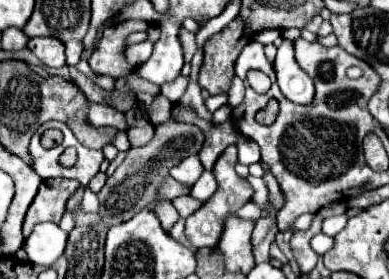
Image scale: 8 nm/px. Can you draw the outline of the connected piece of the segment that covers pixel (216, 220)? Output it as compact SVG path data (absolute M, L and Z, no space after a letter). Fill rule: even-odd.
M228 146L220 158L216 160L214 168L212 168L212 174L216 176L216 182L218 182L218 188L216 192L202 204L200 210L196 210L192 216L186 218L186 236L190 240L190 244L194 248L216 248L218 242L220 242L220 236L222 236L222 230L224 230L224 222L230 214L236 214L252 196L252 186L248 180L240 178L234 170L236 166L236 146Z

